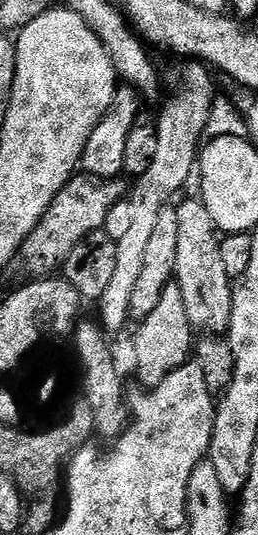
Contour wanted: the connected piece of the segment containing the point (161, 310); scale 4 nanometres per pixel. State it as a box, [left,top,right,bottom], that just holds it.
[133,281,195,388]

